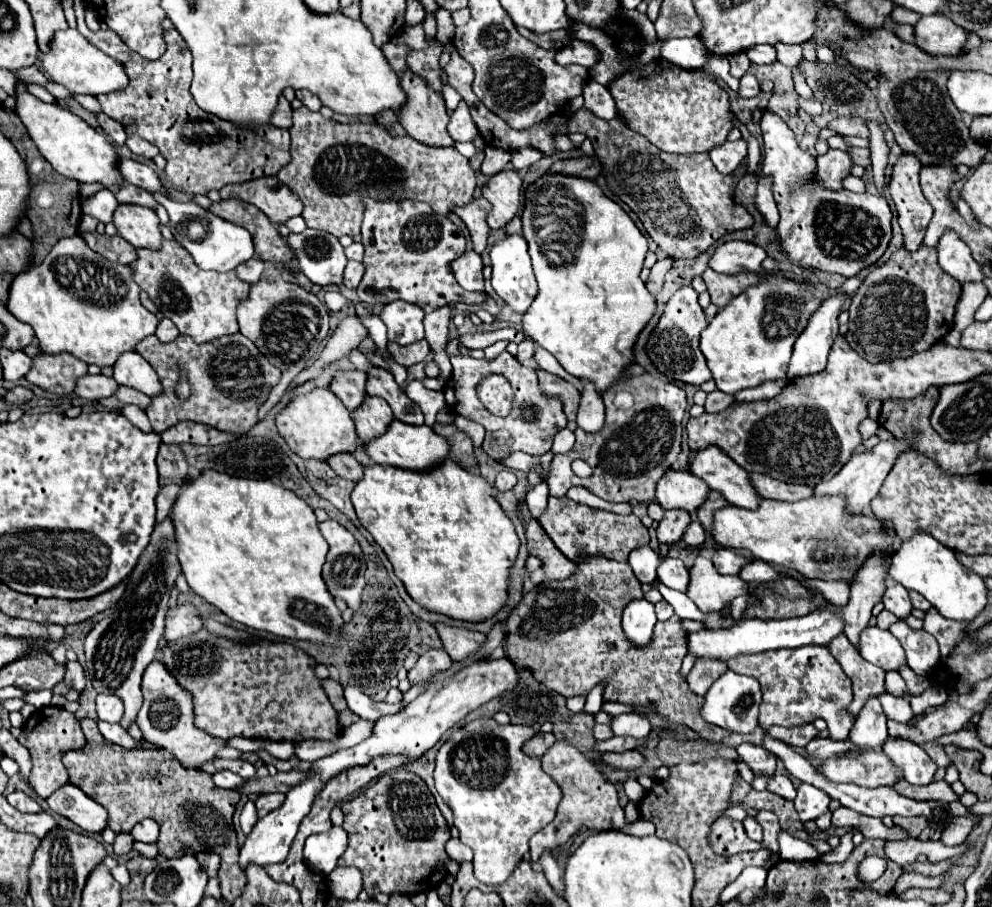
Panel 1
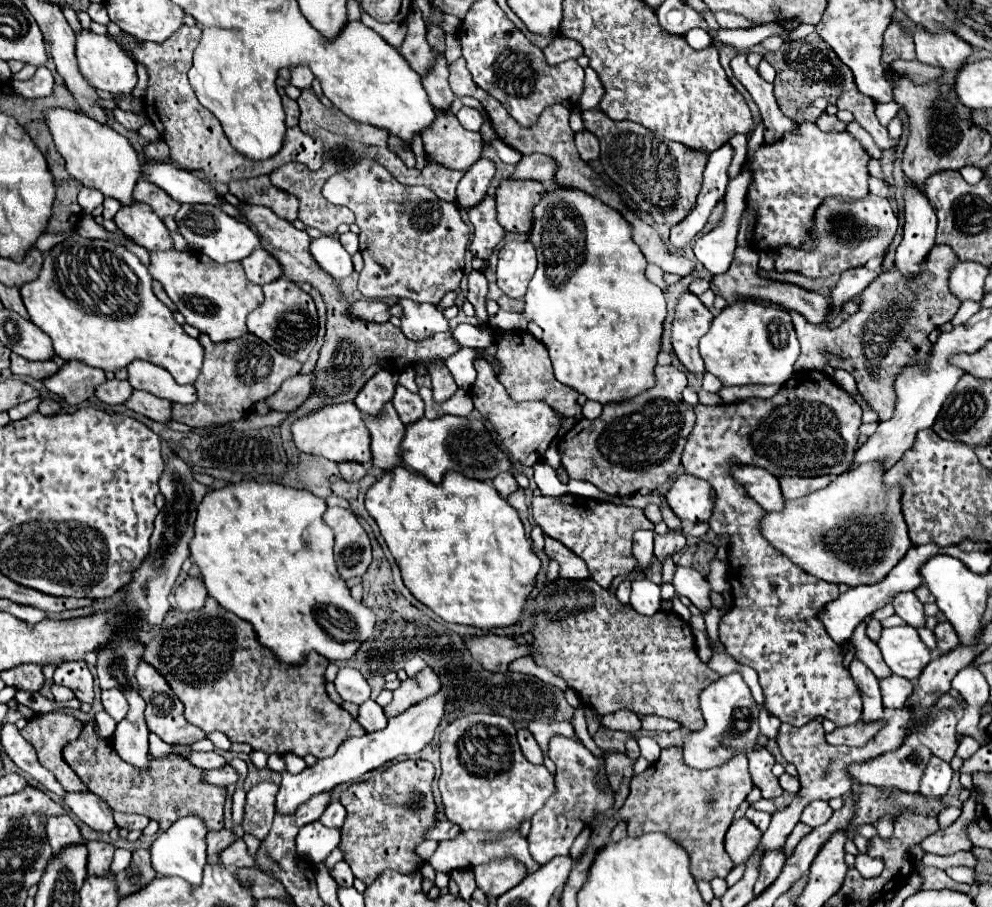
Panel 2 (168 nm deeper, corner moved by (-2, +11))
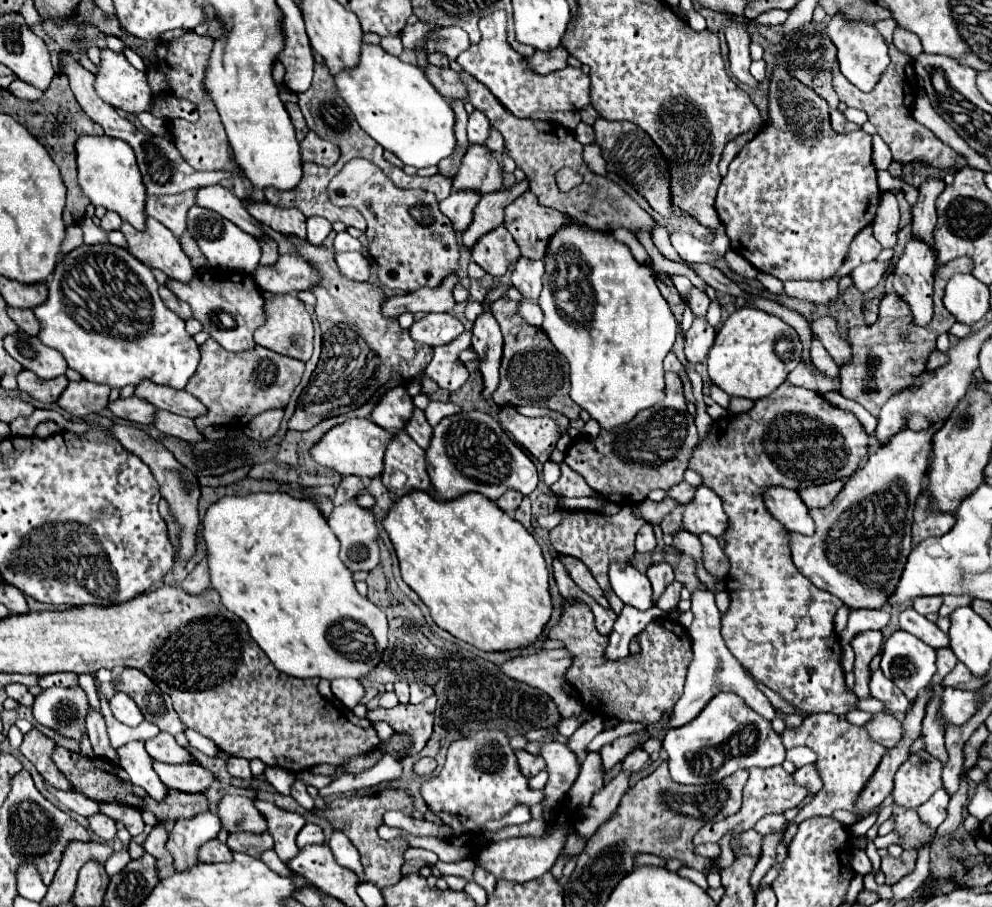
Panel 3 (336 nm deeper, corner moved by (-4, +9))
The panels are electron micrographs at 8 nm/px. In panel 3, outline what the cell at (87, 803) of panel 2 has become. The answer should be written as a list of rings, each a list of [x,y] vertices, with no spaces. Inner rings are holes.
[[[93,814],[87,818],[89,820],[89,828],[101,838],[101,840],[111,840],[115,836],[115,820],[111,820],[105,814]]]

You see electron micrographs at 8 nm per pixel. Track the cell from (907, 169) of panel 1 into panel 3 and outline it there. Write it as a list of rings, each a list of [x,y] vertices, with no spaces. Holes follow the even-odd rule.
[[[911,238],[903,256],[895,262],[893,288],[905,302],[909,302],[915,324],[929,324],[933,316],[931,298],[935,266],[937,260],[933,248],[919,238]]]

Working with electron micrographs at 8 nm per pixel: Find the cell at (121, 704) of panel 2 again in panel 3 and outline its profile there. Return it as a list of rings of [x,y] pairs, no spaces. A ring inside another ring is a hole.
[[[115,692],[115,696],[109,700],[109,704],[111,704],[113,716],[115,716],[119,722],[123,722],[123,724],[127,724],[127,726],[137,726],[137,724],[143,722],[141,710],[137,708],[137,704],[135,704],[127,694]]]

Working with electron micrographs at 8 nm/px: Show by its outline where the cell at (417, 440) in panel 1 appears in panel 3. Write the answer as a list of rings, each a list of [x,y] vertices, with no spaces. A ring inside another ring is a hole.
[[[459,412],[443,418],[435,428],[425,450],[427,472],[439,500],[451,500],[465,492],[479,492],[497,500],[505,488],[531,494],[537,488],[537,468],[531,458],[509,440],[497,418],[483,412]]]

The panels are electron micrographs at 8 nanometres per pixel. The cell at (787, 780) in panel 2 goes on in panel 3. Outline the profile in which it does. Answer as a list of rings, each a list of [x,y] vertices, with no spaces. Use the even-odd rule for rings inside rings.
[[[809,764],[809,766],[803,766],[803,768],[795,770],[795,772],[791,774],[791,778],[793,778],[793,782],[795,782],[795,784],[799,784],[799,786],[807,788],[811,794],[815,794],[817,790],[821,790],[821,778],[817,776],[817,770],[815,770],[815,766],[813,766],[813,764]]]

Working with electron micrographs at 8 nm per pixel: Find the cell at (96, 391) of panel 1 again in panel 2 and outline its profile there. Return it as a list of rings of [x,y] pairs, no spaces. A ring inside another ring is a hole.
[[[107,380],[105,384],[101,384],[95,392],[95,396],[103,402],[103,404],[111,404],[111,406],[117,406],[117,404],[125,404],[127,398],[131,396],[133,388],[127,380]]]

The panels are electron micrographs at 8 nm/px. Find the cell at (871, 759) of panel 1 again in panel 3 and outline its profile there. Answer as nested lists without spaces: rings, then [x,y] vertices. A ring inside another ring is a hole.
[[[927,750],[913,752],[895,774],[893,800],[905,808],[917,808],[929,796],[941,788],[941,770],[943,764],[931,756]]]

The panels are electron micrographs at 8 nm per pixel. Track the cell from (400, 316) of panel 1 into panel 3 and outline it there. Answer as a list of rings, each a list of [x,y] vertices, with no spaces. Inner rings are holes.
[[[429,312],[425,318],[413,322],[409,334],[415,342],[427,344],[427,346],[439,346],[449,344],[463,332],[463,324],[453,318],[451,314],[433,314]]]

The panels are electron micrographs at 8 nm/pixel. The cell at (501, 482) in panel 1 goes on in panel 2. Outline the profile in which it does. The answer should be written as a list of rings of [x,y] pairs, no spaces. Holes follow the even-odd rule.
[[[499,474],[495,480],[493,480],[493,486],[495,486],[495,490],[499,492],[499,496],[503,496],[503,498],[507,498],[509,494],[513,494],[519,486],[517,486],[517,482],[515,482],[515,478],[511,476],[511,474]]]

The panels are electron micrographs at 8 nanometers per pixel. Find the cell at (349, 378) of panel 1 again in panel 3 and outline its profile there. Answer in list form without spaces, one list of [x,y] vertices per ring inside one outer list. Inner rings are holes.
[[[395,386],[381,396],[371,412],[371,420],[381,428],[393,432],[395,428],[403,428],[405,420],[413,412],[413,402],[409,400],[409,392],[405,386]]]

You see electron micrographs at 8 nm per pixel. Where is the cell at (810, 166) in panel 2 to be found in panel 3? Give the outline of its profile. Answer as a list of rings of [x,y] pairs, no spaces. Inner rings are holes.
[[[775,68],[769,86],[769,120],[765,128],[743,146],[721,180],[715,210],[727,228],[731,248],[757,270],[779,280],[825,280],[843,264],[853,236],[873,222],[881,190],[871,162],[871,136],[863,130],[837,134],[829,126],[827,102],[793,80],[785,68]]]

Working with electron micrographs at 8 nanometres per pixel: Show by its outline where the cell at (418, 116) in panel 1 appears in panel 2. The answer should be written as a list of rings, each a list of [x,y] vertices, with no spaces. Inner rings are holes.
[[[437,112],[435,124],[423,134],[427,162],[437,162],[449,170],[467,172],[483,150],[479,132],[467,132],[451,112]]]

